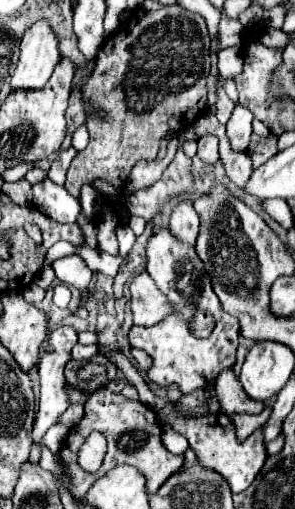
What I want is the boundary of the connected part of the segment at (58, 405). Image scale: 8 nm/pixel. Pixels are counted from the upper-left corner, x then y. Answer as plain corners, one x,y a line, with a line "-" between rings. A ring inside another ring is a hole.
61,325
57,329
51,331
47,347
51,347
49,351
45,349
39,361
39,377
41,377
41,397
39,397
39,411
37,411
37,419
35,419
35,427
33,427
33,441
41,443
43,433
55,425
57,417
69,407
67,403
67,395
65,395
65,377
63,377
63,369
67,365
67,361
71,361
71,349
79,343
77,331
73,327

